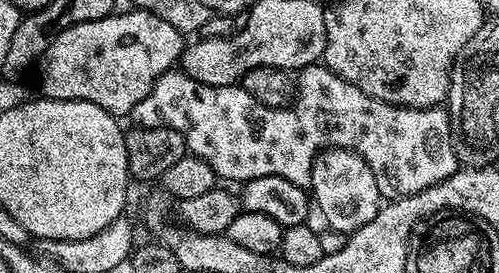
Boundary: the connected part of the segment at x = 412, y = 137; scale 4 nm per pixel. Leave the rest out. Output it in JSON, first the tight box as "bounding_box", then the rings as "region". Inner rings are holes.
{"bounding_box":[128,62,460,200],"region":[[[319,62],[309,64],[308,67],[301,69],[296,76],[296,95],[293,101],[284,108],[269,108],[264,106],[252,94],[248,94],[240,86],[229,84],[228,86],[208,86],[204,82],[196,82],[196,78],[188,78],[188,74],[181,70],[171,70],[162,72],[160,78],[156,78],[156,82],[152,86],[152,90],[144,98],[140,98],[140,102],[136,102],[136,106],[128,113],[129,119],[137,127],[144,126],[168,126],[172,130],[176,130],[184,138],[186,143],[186,151],[189,155],[204,158],[204,162],[208,162],[208,166],[212,166],[214,173],[223,181],[238,180],[237,182],[245,182],[252,178],[264,178],[265,176],[279,176],[280,178],[288,178],[288,182],[292,182],[296,186],[304,189],[310,187],[310,175],[312,174],[312,162],[317,158],[319,152],[323,148],[348,148],[358,153],[364,158],[364,162],[368,162],[368,166],[372,170],[373,176],[376,178],[377,189],[380,190],[383,199],[391,200],[400,197],[411,196],[420,190],[424,190],[433,184],[439,184],[444,178],[448,178],[453,172],[458,171],[460,165],[458,155],[454,152],[454,128],[450,125],[450,114],[445,107],[437,108],[397,108],[394,104],[388,102],[380,102],[376,98],[372,98],[368,94],[364,94],[364,90],[360,90],[356,86],[352,86],[348,82],[344,82],[344,78],[340,78],[331,68]]]}

